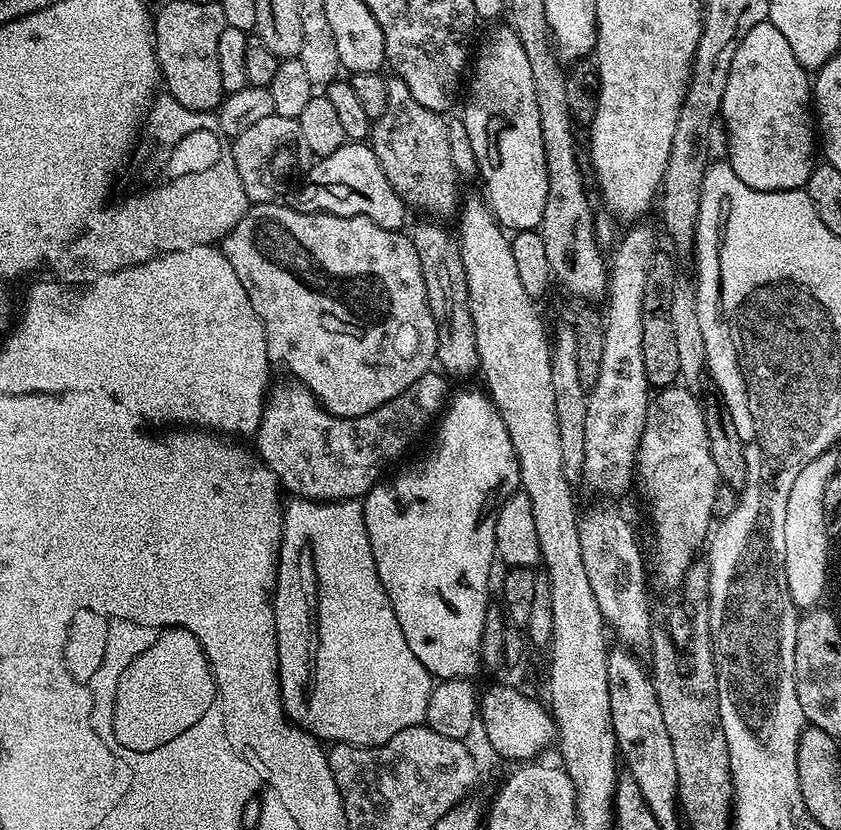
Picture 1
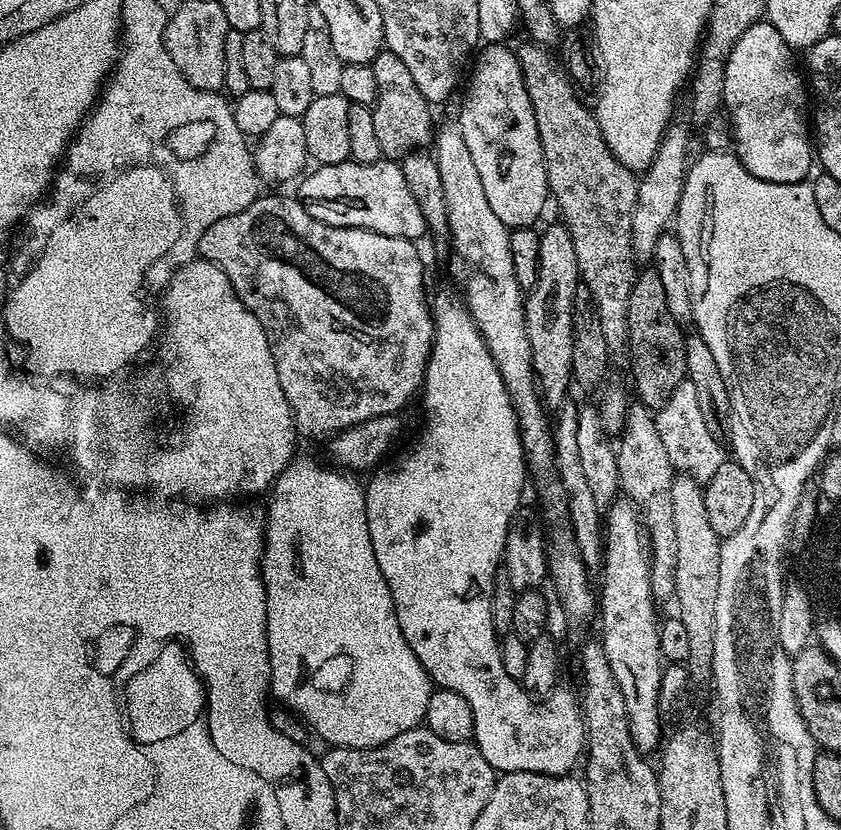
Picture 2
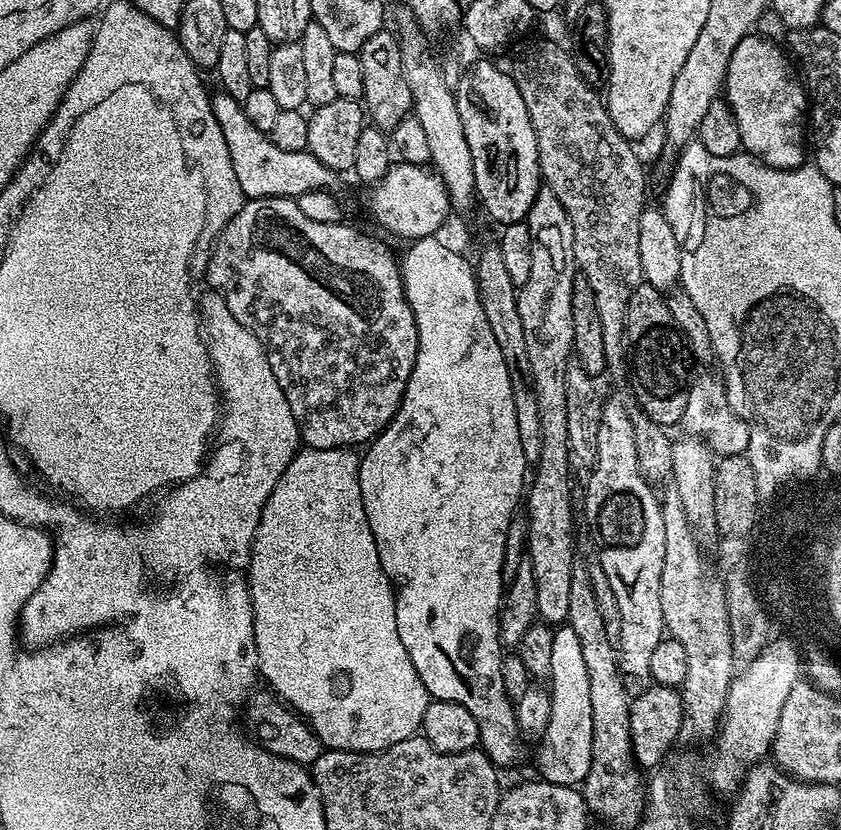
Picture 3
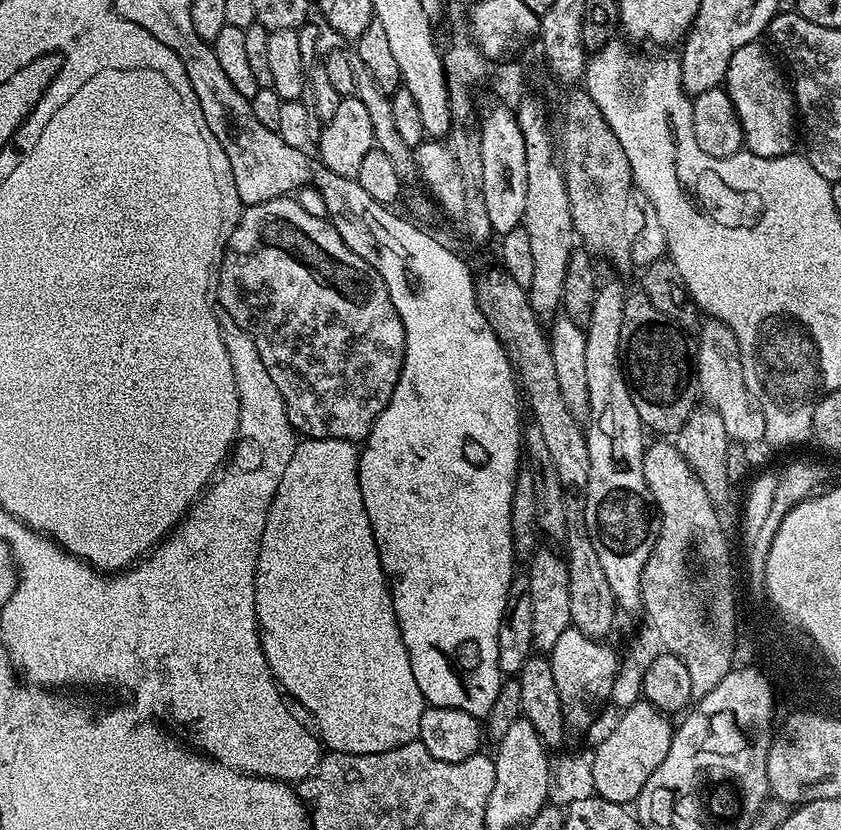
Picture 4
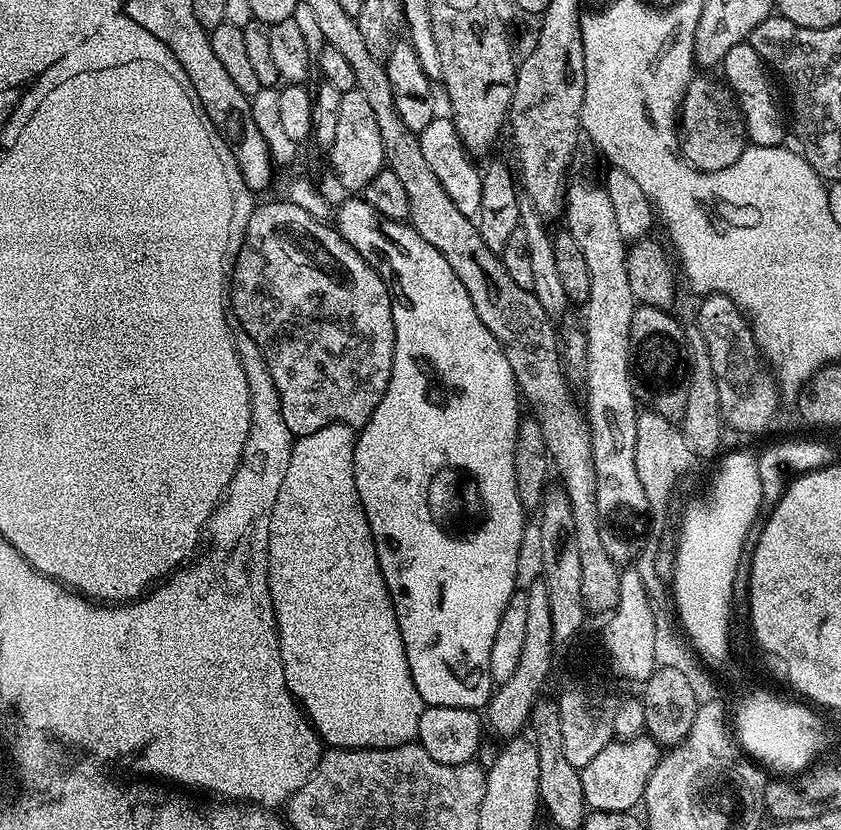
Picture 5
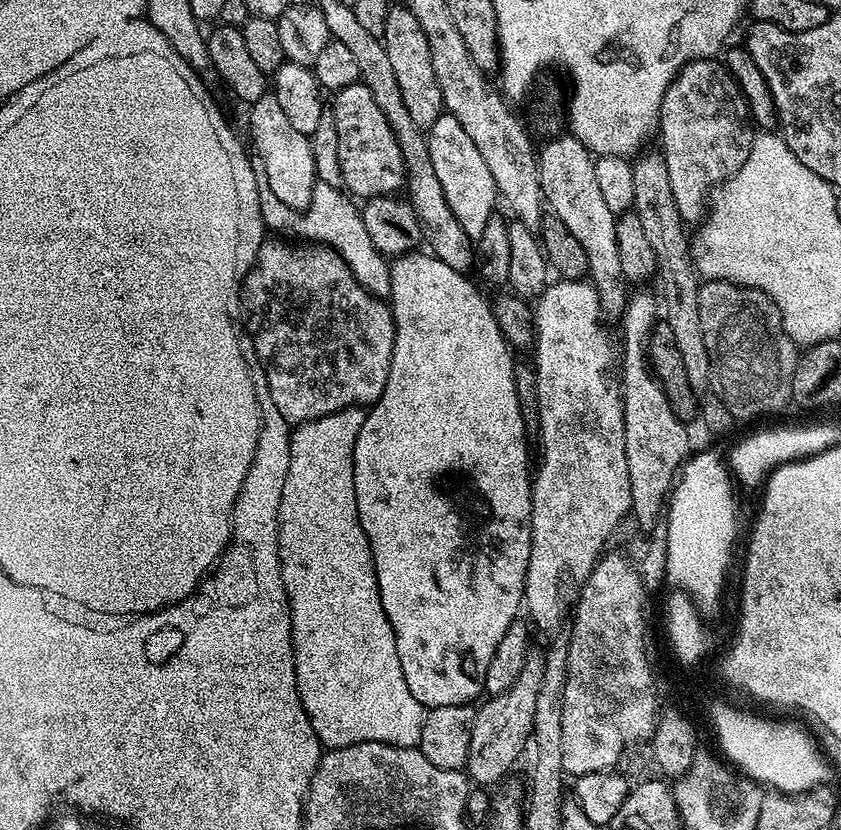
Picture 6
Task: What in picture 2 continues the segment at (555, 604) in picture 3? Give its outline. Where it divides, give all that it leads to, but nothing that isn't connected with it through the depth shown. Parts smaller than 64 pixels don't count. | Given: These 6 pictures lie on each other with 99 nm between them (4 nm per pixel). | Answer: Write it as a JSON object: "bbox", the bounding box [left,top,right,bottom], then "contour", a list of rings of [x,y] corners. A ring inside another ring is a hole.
{"bbox":[524,223,581,410],"contour":[[[563,223],[552,224],[540,232],[538,276],[524,297],[526,338],[530,338],[532,369],[536,386],[545,409],[558,410],[569,399],[568,387],[573,387],[572,359],[574,358],[574,330],[572,307],[574,294],[581,287],[579,264],[575,258],[574,242]]]}

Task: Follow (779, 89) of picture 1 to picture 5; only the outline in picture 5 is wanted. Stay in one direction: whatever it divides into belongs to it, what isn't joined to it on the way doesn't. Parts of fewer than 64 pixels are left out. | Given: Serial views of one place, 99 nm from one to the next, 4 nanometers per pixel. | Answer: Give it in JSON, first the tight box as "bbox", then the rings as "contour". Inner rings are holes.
{"bbox":[722,42,786,147],"contour":[[[747,42],[732,47],[730,54],[726,54],[726,58],[722,62],[723,68],[723,79],[732,89],[736,101],[740,103],[740,113],[744,115],[744,130],[747,139],[758,146],[781,147],[785,143],[786,112],[785,109],[784,112],[780,109],[773,73],[758,54],[758,50],[754,50],[754,46]]]}

